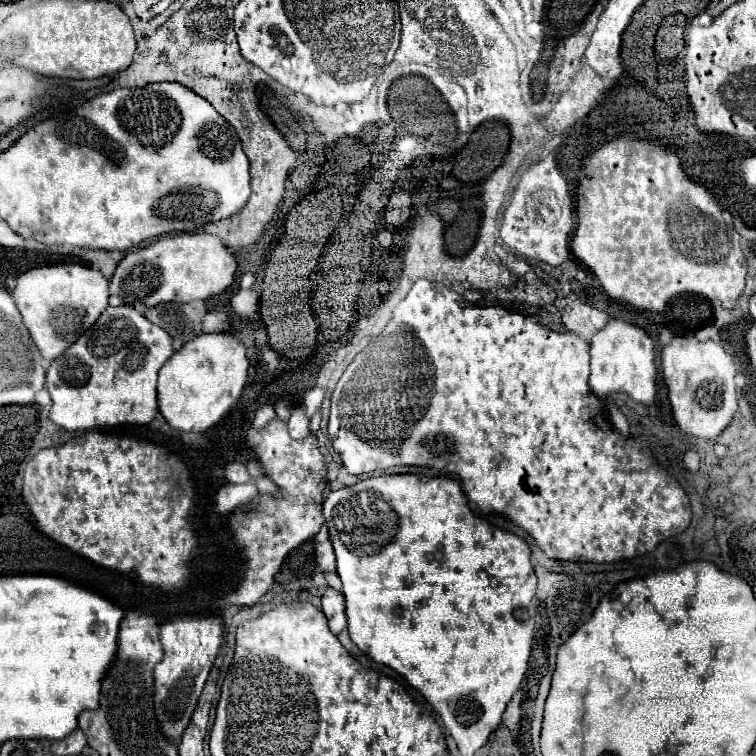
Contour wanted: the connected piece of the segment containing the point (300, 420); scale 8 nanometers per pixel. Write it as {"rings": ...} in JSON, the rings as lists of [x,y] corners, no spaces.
{"rings":[[[292,413],[290,421],[288,421],[288,433],[294,439],[304,439],[308,437],[308,417],[304,413]]]}

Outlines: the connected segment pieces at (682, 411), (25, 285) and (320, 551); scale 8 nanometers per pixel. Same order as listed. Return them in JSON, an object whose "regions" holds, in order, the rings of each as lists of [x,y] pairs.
{"regions":[[[[674,339],[662,349],[662,375],[668,385],[672,413],[680,429],[690,437],[716,439],[738,409],[734,389],[734,357],[714,341]]],[[[78,263],[36,267],[16,279],[12,297],[38,351],[46,361],[54,361],[102,315],[108,305],[108,281],[100,271]]],[[[326,525],[318,531],[314,541],[316,541],[316,565],[320,567],[320,571],[336,571],[334,549],[332,549],[332,543],[328,539]]]]}

